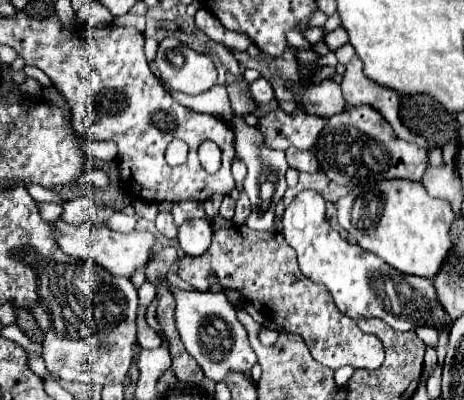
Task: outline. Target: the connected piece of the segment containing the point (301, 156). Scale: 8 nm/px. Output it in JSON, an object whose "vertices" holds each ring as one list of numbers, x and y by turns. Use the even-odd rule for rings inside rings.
{"vertices":[[290,147,286,151,286,159,288,159,288,165,292,167,298,167,298,171,306,171,306,173,316,173,320,171,320,165,314,157,314,149,310,151,300,151,296,147]]}

